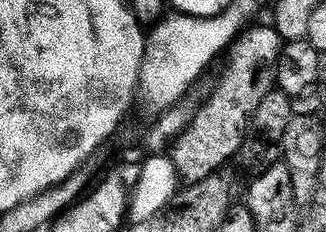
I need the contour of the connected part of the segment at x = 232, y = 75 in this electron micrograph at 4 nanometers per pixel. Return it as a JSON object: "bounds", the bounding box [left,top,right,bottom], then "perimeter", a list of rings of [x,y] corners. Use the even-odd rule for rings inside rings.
{"bounds":[170,24,284,183],"perimeter":[[[272,24],[251,26],[233,39],[218,85],[204,104],[193,111],[190,123],[170,143],[170,157],[181,183],[202,180],[233,161],[232,157],[245,145],[244,136],[251,114],[275,87],[276,62],[284,41]]]}

